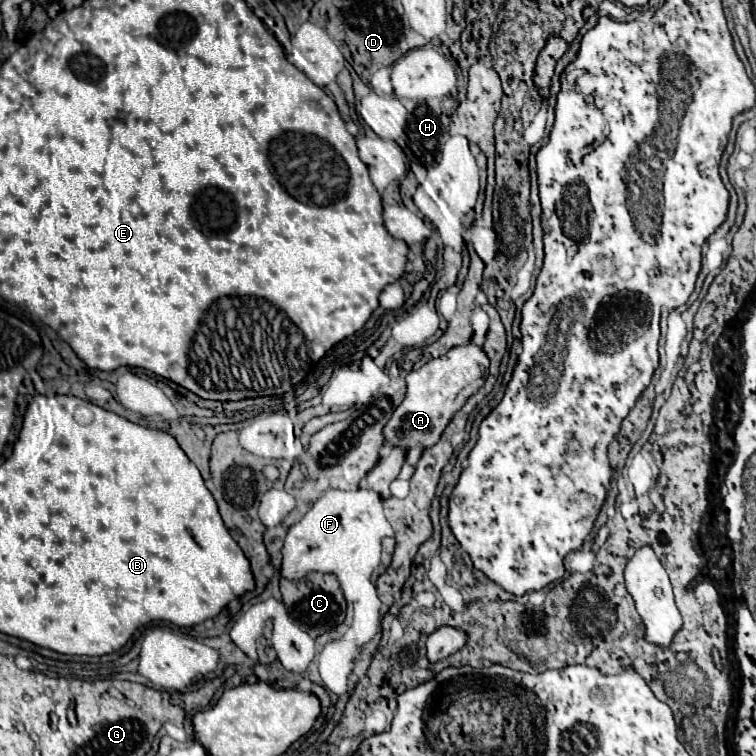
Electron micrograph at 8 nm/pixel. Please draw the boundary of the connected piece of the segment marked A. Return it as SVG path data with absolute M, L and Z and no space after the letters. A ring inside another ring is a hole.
M477 344L455 346L447 354L429 360L419 370L409 372L405 378L407 396L397 406L391 420L383 428L385 438L395 438L395 444L403 446L405 450L419 444L423 448L437 444L453 414L467 402L469 396L473 396L485 384L487 374L489 374L489 358L485 356L485 350Z

